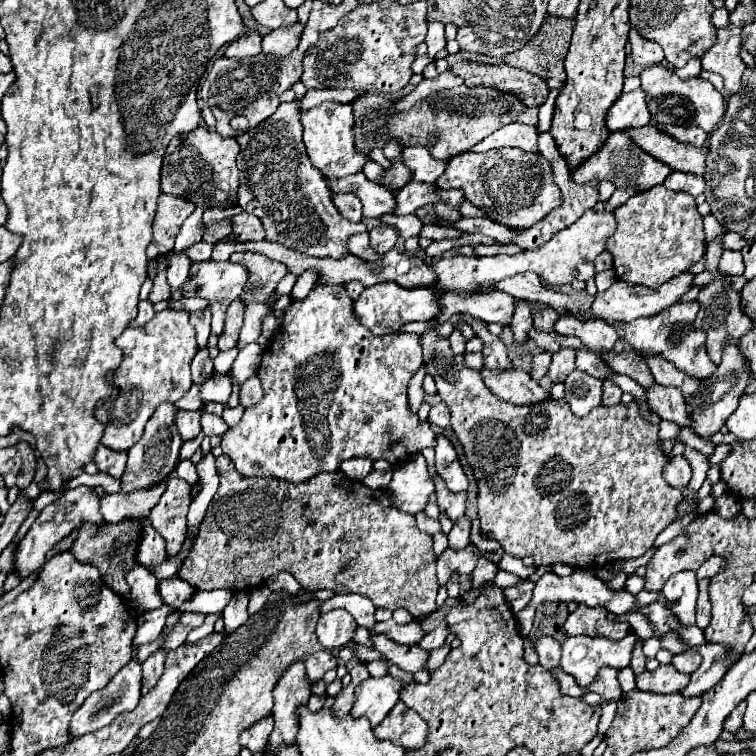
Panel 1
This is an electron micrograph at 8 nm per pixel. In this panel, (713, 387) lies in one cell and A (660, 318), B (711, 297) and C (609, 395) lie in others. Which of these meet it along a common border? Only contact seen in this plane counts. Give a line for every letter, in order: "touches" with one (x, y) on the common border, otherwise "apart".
A: touches (711, 375)
B: touches (722, 351)
C: apart

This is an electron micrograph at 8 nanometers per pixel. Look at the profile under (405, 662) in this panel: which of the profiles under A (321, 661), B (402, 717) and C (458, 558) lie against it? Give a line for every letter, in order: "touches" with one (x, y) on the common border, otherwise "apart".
A: apart
B: apart
C: apart

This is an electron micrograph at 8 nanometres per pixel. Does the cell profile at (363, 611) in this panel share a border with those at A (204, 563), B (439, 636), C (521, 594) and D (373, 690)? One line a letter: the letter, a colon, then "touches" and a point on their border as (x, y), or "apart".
A: touches (360, 594)
B: apart
C: apart
D: apart

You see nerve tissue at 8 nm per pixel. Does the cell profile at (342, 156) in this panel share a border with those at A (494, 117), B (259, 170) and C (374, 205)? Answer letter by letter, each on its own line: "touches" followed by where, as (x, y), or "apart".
A: touches (354, 134)
B: touches (306, 150)
C: touches (344, 176)

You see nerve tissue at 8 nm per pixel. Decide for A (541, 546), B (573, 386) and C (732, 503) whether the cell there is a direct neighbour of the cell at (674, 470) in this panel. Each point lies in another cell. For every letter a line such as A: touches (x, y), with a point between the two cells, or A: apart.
A: touches (666, 480)
B: apart
C: apart

